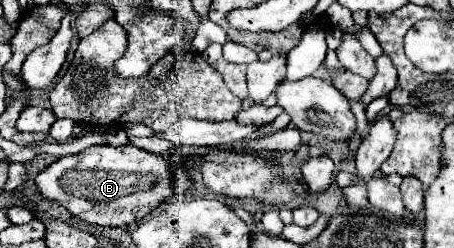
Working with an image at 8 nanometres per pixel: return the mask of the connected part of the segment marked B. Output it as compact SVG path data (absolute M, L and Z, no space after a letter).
M91 146L85 154L63 156L37 174L37 188L47 200L63 204L73 216L99 226L127 226L143 220L163 200L175 192L175 172L171 162L159 154L125 146Z

